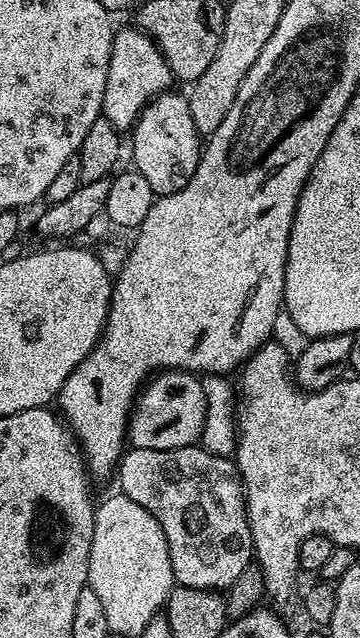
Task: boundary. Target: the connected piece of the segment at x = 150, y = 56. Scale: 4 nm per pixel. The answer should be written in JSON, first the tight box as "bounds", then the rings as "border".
{"bounds":[102,25,173,129],"border":[[[132,25],[125,31],[117,30],[112,36],[110,69],[106,73],[106,91],[102,97],[102,118],[117,129],[131,129],[144,106],[151,99],[165,94],[173,83],[172,70],[170,65],[166,65],[166,57],[162,57],[158,45],[145,31]]]}

